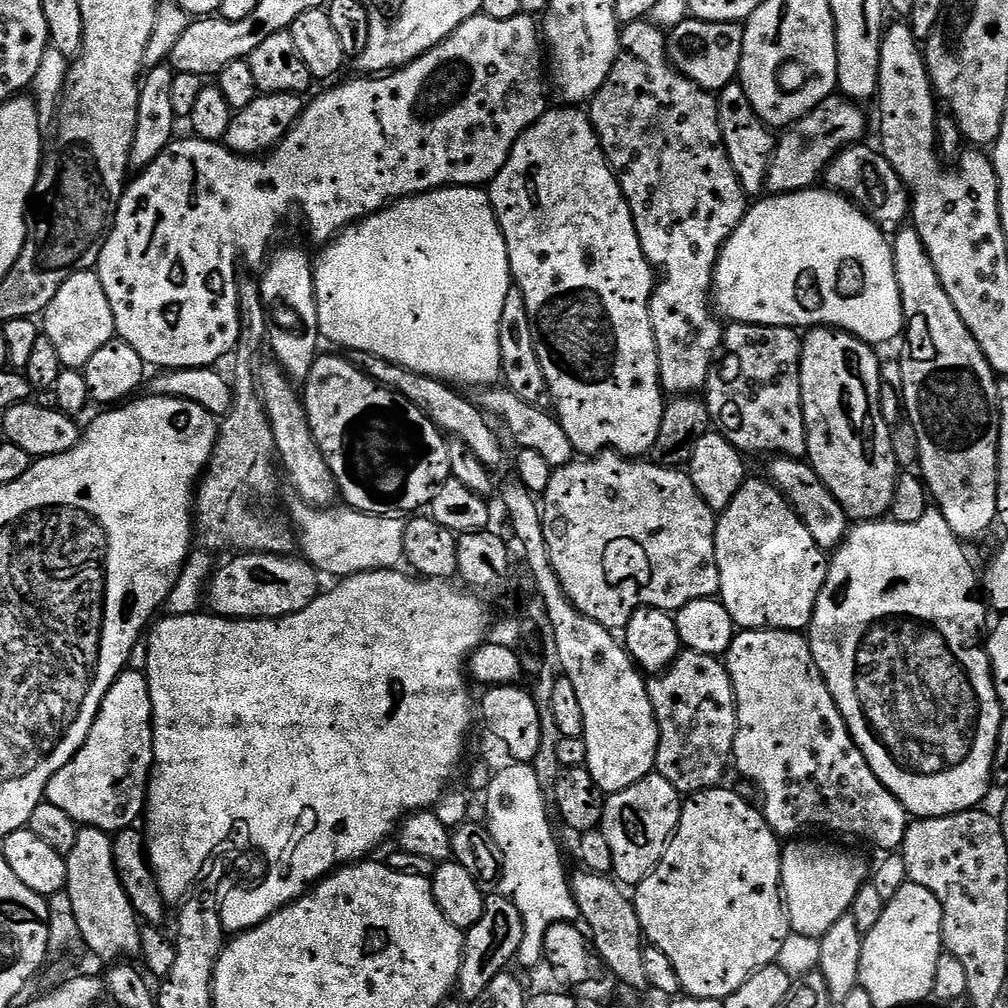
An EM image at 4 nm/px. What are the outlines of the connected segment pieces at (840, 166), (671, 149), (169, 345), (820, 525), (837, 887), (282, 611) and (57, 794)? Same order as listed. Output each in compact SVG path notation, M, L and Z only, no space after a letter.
M861 142L839 152L827 173L826 184L829 189L847 196L849 200L861 206L866 205L881 232L895 234L905 227L910 216L908 187L900 181L894 166L890 166L884 153L875 147L867 148L866 145L867 143Z
M639 20L621 27L620 54L610 70L607 82L597 90L596 95L590 101L590 115L592 117L592 127L595 128L596 137L600 140L600 149L604 151L604 156L608 159L608 165L612 167L612 171L616 174L616 181L620 184L622 194L628 199L628 205L634 218L634 226L640 235L640 245L644 251L644 256L653 269L660 271L661 268L664 271L664 281L661 284L659 281L655 285L652 301L650 302L650 322L654 326L656 345L658 346L660 387L664 389L665 393L671 394L673 397L699 393L708 383L708 375L712 373L714 357L721 351L724 342L724 328L714 311L713 301L710 299L710 293L714 288L716 263L720 257L720 252L724 248L724 243L731 238L732 231L744 221L746 211L746 203L744 204L746 193L734 174L734 166L730 162L722 138L722 126L718 118L716 96L707 92L704 88L698 87L690 78L686 78L676 68L673 68L672 61L668 58L668 41L665 33L649 23L648 20Z
M477 14L470 17L466 22L462 22L462 26L458 26L452 33L442 41L436 48L432 48L426 54L422 54L417 60L413 60L410 64L405 64L399 70L393 70L387 74L372 74L367 78L360 78L364 80L348 80L345 84L340 84L337 88L332 88L329 92L324 92L316 101L309 103L305 107L304 113L296 119L290 131L288 131L283 140L271 149L263 158L253 158L250 156L237 156L236 153L226 147L223 143L215 140L201 140L199 138L191 138L192 140L180 140L180 138L173 139L164 150L156 158L154 158L151 165L143 169L139 173L140 176L136 181L133 179L131 183L124 189L124 196L120 200L120 205L116 211L116 221L112 224L112 231L108 233L108 241L102 246L102 254L100 260L96 263L94 269L97 276L102 282L102 290L106 290L106 298L110 302L110 310L114 314L114 322L116 323L116 336L124 340L130 346L134 346L134 350L138 350L138 354L144 359L145 365L151 366L152 364L156 370L169 370L180 368L211 368L219 365L218 362L223 356L231 357L236 351L236 344L240 341L240 334L242 331L242 323L240 320L240 298L238 290L240 289L238 283L238 271L236 272L236 263L240 260L240 252L257 252L258 255L267 257L270 249L273 247L272 239L276 236L276 227L283 222L288 216L288 211L292 207L300 208L300 212L304 215L304 220L308 223L308 232L314 239L320 243L320 246L327 245L329 242L336 239L341 232L346 228L351 228L355 225L357 220L365 220L366 217L372 216L375 212L380 212L387 208L396 200L400 200L403 196L417 196L423 192L433 192L436 188L446 188L449 186L484 186L487 185L497 174L502 170L502 166L506 166L506 158L510 158L510 150L514 146L514 142L518 142L518 138L530 126L534 126L534 122L538 122L538 118L542 118L542 114L548 111L550 101L548 96L544 93L544 76L546 80L546 52L542 47L542 32L534 21L528 17L528 14L521 14L514 18L506 18L499 20L498 18L490 18L483 14Z
M781 456L769 459L767 463L767 479L775 484L782 495L788 499L788 503L792 505L798 518L806 526L806 530L810 530L810 538L814 538L814 542L818 542L818 546L825 554L835 552L840 547L840 543L848 538L850 531L848 515L846 510L842 510L838 498L834 498L834 494L830 494L830 490L822 482L822 478L818 478L812 465L803 459Z
M800 838L783 845L780 886L791 931L819 938L836 925L838 918L851 913L858 890L869 879L870 864L868 868L862 857L816 840L819 839Z
M242 552L231 557L224 565L213 571L206 585L206 604L218 616L227 620L281 620L283 616L298 614L298 610L306 610L310 602L322 591L321 573L313 564L296 554L277 554L275 552Z
M125 670L121 672L118 679L112 683L110 690L106 694L106 698L102 702L102 706L98 710L98 714L92 723L90 734L86 738L86 742L76 751L76 757L70 762L66 762L66 766L62 766L62 770L58 770L54 774L54 778L50 778L48 783L48 791L46 793L47 803L58 806L61 810L66 810L66 814L70 814L70 818L74 818L76 823L89 828L101 828L103 832L115 834L121 832L123 828L133 827L137 823L136 819L143 817L146 812L148 802L148 781L152 778L152 763L154 763L154 742L152 741L152 703L150 702L150 690L148 689L148 677L140 670Z

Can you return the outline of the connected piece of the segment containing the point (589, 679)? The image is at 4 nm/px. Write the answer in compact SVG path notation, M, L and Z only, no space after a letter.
M512 478L509 484L504 484L501 488L499 485L498 498L502 502L506 502L511 535L513 537L516 535L517 542L524 547L524 556L528 559L528 568L532 571L533 582L536 583L537 590L535 591L545 602L546 624L552 627L550 640L557 646L560 671L570 678L570 682L574 682L574 691L578 694L582 706L582 718L584 719L582 739L586 742L588 773L594 778L594 782L598 782L598 786L605 794L626 790L630 786L634 786L634 782L653 775L656 767L656 751L660 741L660 731L652 703L648 697L645 677L633 664L623 643L617 637L615 640L612 637L615 635L609 629L594 622L594 618L586 618L586 614L578 611L562 590L562 582L558 582L558 574L554 574L554 562L550 562L550 546L546 546L544 517L537 497L529 492L527 486L520 483L519 479Z

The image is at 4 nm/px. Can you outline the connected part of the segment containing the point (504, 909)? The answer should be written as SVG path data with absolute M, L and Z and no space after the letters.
M502 894L489 895L484 901L482 918L478 918L476 925L466 932L458 981L459 995L468 1002L477 1000L482 990L486 990L486 986L490 986L490 982L509 967L508 963L511 965L515 961L518 946L522 946L522 914L518 914L518 906Z

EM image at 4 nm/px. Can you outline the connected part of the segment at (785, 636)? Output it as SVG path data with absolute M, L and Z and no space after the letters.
M749 628L737 631L736 637L730 642L726 653L726 663L730 682L734 686L734 698L736 699L736 733L734 734L734 746L732 747L732 760L734 768L737 768L754 787L760 791L760 796L764 799L762 811L764 821L772 827L772 831L780 838L800 838L805 834L820 834L816 832L829 832L832 836L849 836L852 840L865 840L868 844L873 844L876 848L881 848L881 853L888 854L899 849L906 838L906 830L910 823L907 810L878 782L874 770L866 762L862 750L854 742L822 674L818 670L818 662L814 662L812 647L808 645L807 635L800 632L787 632L777 628Z

